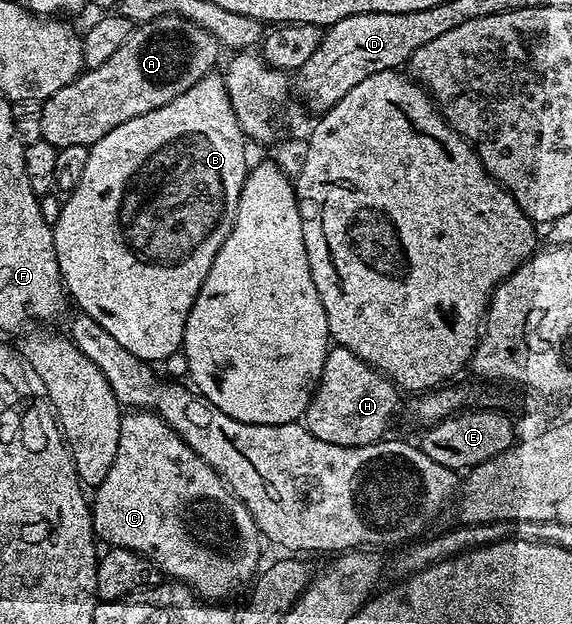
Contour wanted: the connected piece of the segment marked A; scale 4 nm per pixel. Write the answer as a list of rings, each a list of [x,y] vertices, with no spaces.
[[[160,16],[146,24],[139,24],[130,32],[127,42],[107,58],[97,68],[82,71],[71,83],[63,86],[63,90],[55,90],[40,105],[41,132],[40,139],[46,140],[52,148],[66,148],[67,146],[92,146],[103,138],[103,134],[111,134],[115,126],[123,126],[136,116],[147,114],[151,110],[159,110],[159,106],[167,106],[179,94],[189,89],[200,76],[210,75],[213,63],[217,60],[219,45],[199,26],[187,22],[178,16]]]

